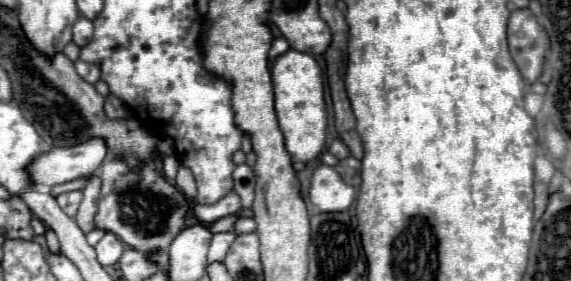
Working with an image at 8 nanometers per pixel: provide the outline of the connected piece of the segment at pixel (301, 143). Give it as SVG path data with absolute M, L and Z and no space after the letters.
M290 48L274 60L272 84L276 96L276 116L286 140L286 150L296 162L310 162L318 158L326 140L324 80L318 62L310 54Z

